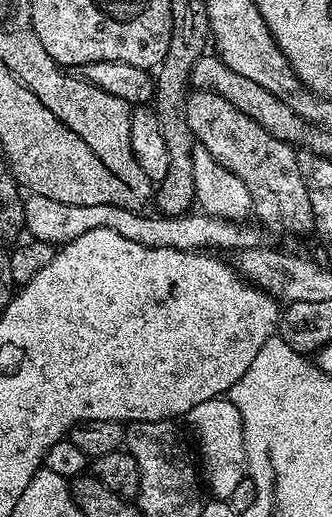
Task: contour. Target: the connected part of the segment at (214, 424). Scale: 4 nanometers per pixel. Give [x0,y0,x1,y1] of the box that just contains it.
[187,396,247,500]

